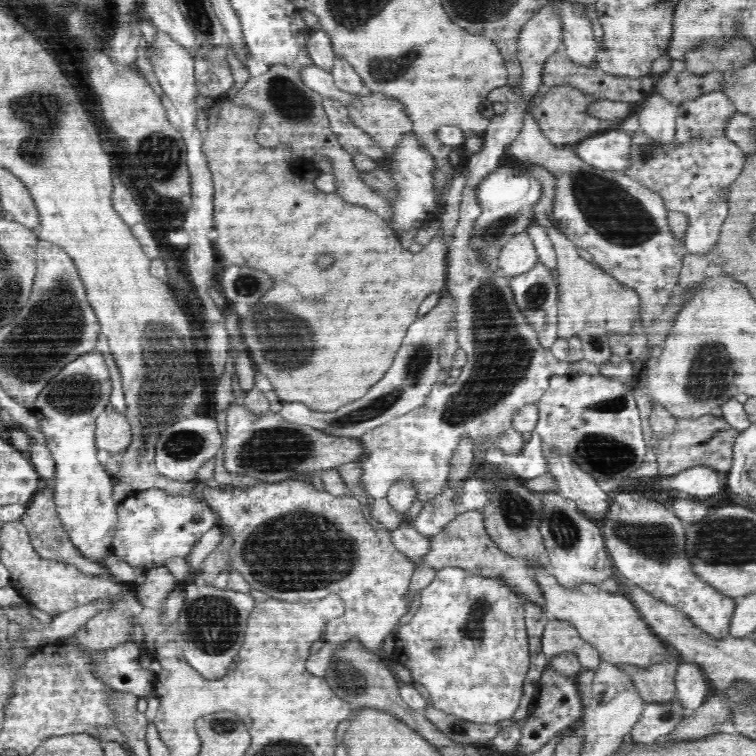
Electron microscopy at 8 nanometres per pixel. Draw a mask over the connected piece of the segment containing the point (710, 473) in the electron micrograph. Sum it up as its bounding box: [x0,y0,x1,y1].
[669,465,724,496]

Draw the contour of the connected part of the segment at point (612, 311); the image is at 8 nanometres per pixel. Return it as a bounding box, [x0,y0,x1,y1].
[550,230,641,339]

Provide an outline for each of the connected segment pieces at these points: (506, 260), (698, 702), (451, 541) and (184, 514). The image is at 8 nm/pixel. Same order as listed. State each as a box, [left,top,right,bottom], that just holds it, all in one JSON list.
[[497,233,539,278],[675,661,710,715],[415,510,544,608],[112,489,218,573]]

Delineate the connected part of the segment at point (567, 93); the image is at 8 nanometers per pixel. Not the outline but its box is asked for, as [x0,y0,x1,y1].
[533,86,616,145]

